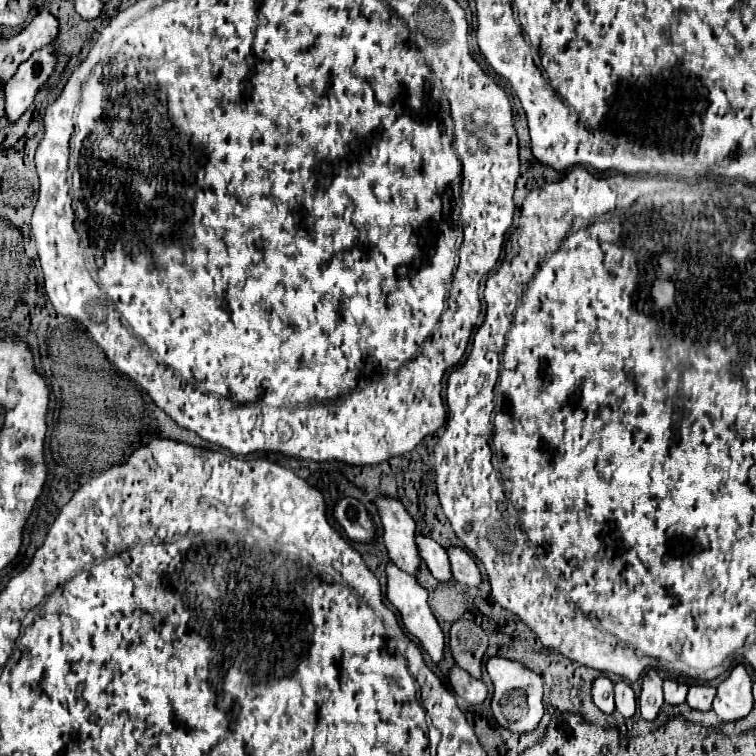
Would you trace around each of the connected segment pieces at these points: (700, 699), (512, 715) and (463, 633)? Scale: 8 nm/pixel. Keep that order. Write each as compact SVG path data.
M691 685L687 703L689 703L689 707L693 707L697 711L709 711L711 703L715 699L715 693L717 693L717 689L711 685Z
M491 657L487 661L485 669L493 681L491 711L493 711L493 717L497 719L497 723L515 731L515 733L533 731L545 713L543 687L541 687L539 675L533 673L531 669L523 667L521 663L511 661L511 659L503 659L503 657Z
M455 621L449 631L449 647L457 665L471 677L481 679L481 663L489 647L487 633L473 621Z

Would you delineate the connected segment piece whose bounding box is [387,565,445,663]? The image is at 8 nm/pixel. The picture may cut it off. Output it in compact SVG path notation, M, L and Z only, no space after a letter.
M395 565L387 567L387 599L401 611L401 619L403 625L407 627L407 631L417 637L421 641L421 647L429 653L429 657L439 663L445 659L445 635L437 623L437 617L433 615L431 607L429 607L429 595L427 591L417 583L415 577L403 573L401 569L397 569Z

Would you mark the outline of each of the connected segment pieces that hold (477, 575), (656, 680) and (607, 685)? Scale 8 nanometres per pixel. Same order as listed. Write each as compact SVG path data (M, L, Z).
M451 547L447 553L449 553L453 577L459 583L465 583L469 587L479 589L481 583L483 583L483 577L481 577L481 571L479 571L477 561L473 559L473 555L467 553L465 549L459 549L459 547Z
M651 669L643 677L643 691L639 697L641 717L645 721L655 721L661 707L663 707L663 679L655 669Z
M605 675L597 677L593 681L593 701L603 713L613 713L615 703L613 703L613 683Z

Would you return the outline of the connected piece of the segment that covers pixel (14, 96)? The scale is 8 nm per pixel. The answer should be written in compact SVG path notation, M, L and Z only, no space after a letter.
M51 45L35 51L27 59L27 63L19 65L17 73L5 85L5 117L9 123L19 121L19 117L33 103L39 87L45 85L53 69L55 69L55 57Z

